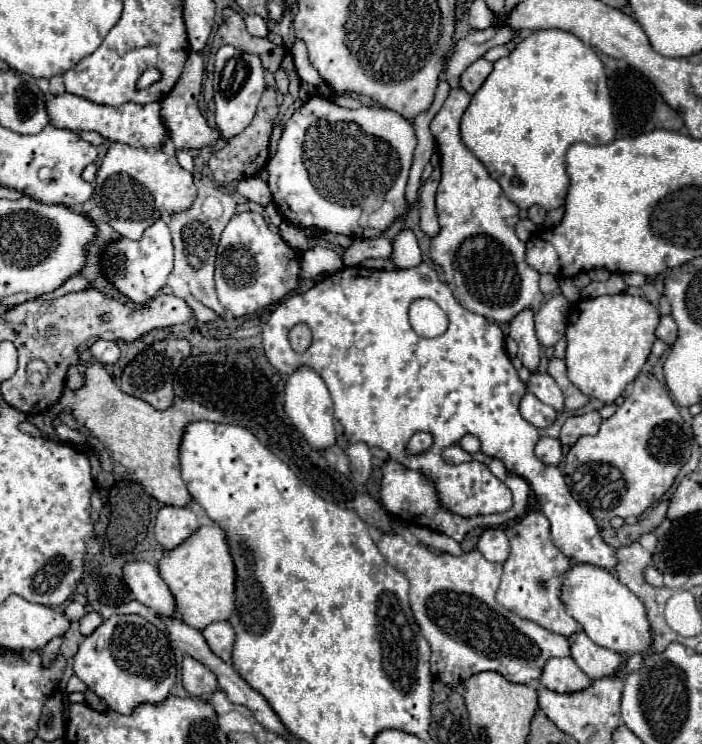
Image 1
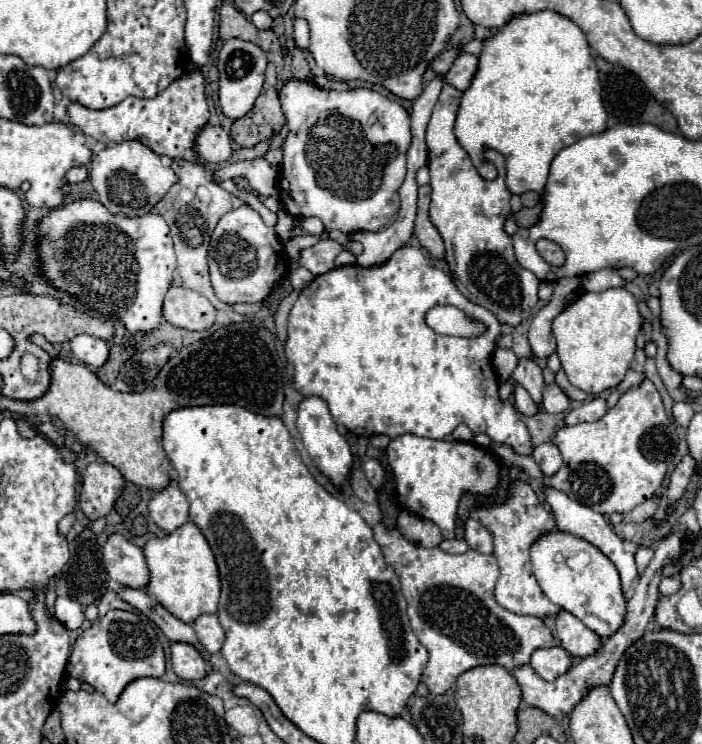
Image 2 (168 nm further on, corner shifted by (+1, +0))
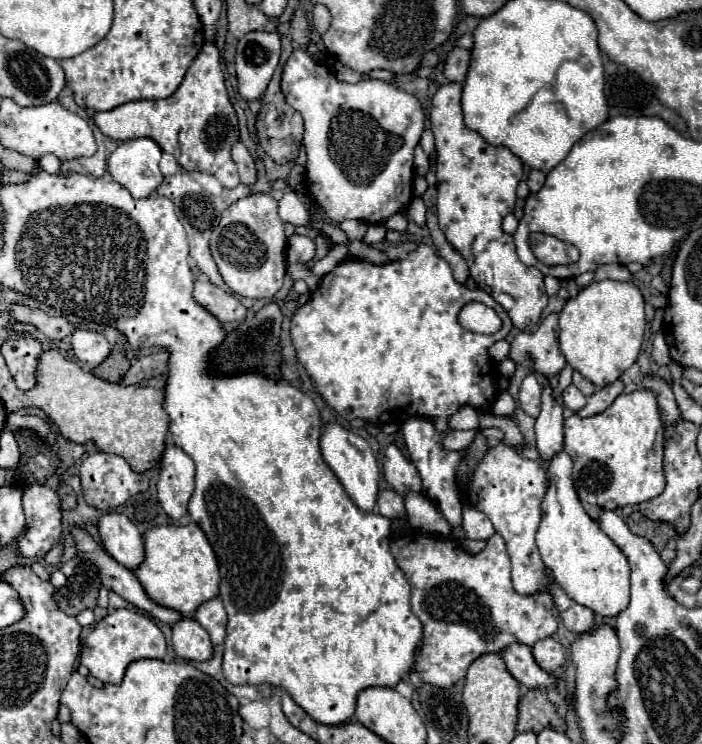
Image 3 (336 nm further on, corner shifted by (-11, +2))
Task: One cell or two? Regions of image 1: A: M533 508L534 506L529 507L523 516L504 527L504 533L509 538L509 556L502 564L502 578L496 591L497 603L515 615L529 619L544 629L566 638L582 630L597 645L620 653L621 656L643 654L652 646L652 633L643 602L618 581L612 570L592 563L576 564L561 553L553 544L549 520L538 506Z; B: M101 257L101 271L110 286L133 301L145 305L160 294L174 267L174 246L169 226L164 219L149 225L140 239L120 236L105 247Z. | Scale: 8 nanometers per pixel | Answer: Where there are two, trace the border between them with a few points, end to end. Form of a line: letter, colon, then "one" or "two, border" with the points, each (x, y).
A: two, border (573, 563), (562, 575), (560, 600), (564, 608), (582, 629)
B: one

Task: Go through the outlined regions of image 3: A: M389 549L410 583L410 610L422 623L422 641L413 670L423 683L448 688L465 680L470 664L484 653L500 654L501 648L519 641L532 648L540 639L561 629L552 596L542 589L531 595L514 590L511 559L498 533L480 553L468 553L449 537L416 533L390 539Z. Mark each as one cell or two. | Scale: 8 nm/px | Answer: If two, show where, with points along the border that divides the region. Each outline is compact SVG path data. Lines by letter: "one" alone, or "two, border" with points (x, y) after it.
A: one

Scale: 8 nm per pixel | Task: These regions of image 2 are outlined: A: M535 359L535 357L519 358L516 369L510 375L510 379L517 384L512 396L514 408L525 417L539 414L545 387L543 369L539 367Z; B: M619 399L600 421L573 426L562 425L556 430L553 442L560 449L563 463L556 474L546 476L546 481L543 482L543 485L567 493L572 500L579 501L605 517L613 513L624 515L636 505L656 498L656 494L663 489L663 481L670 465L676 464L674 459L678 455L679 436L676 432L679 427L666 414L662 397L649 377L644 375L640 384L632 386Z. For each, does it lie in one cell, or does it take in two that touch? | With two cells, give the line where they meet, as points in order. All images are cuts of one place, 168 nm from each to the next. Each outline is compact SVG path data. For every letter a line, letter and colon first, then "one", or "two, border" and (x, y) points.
A: two, border (517, 385), (519, 384), (536, 403), (540, 404)
B: one

